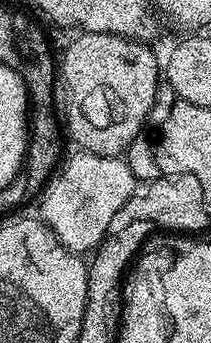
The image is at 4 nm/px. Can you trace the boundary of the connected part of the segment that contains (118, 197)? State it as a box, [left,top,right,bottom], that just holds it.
[39,151,139,255]

